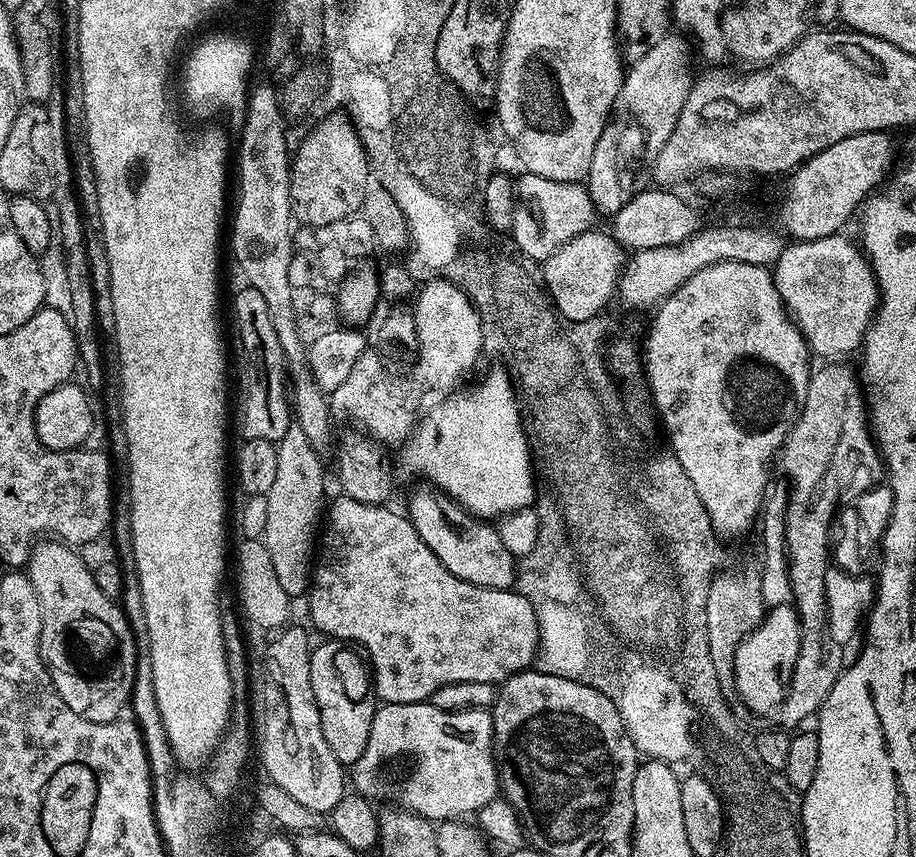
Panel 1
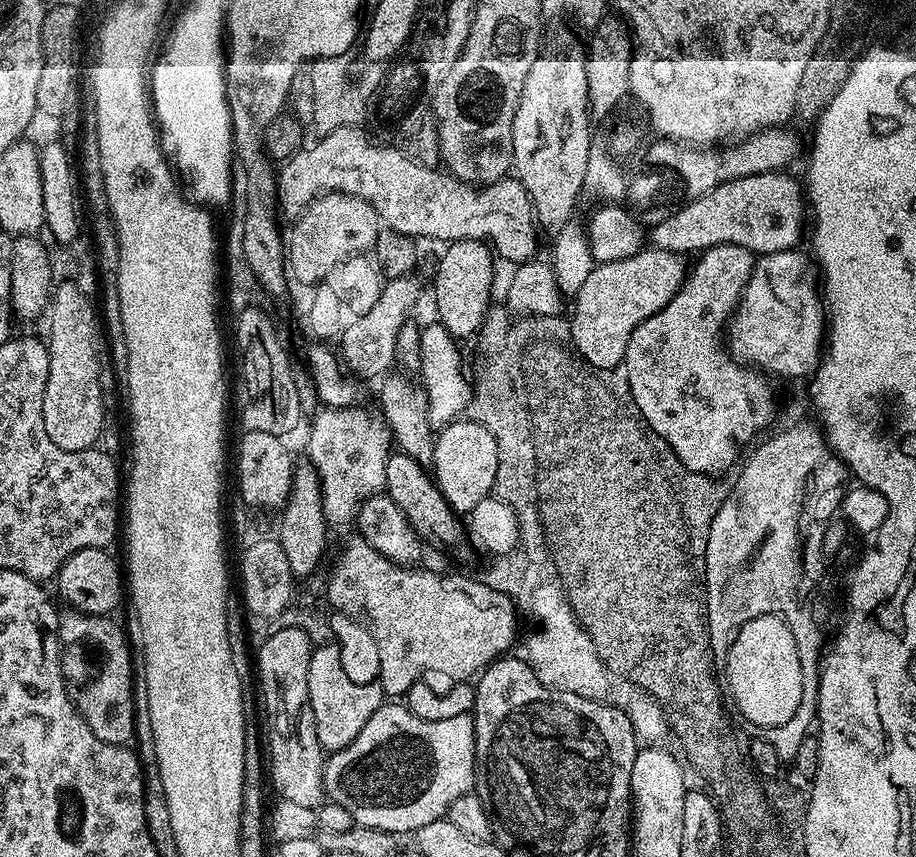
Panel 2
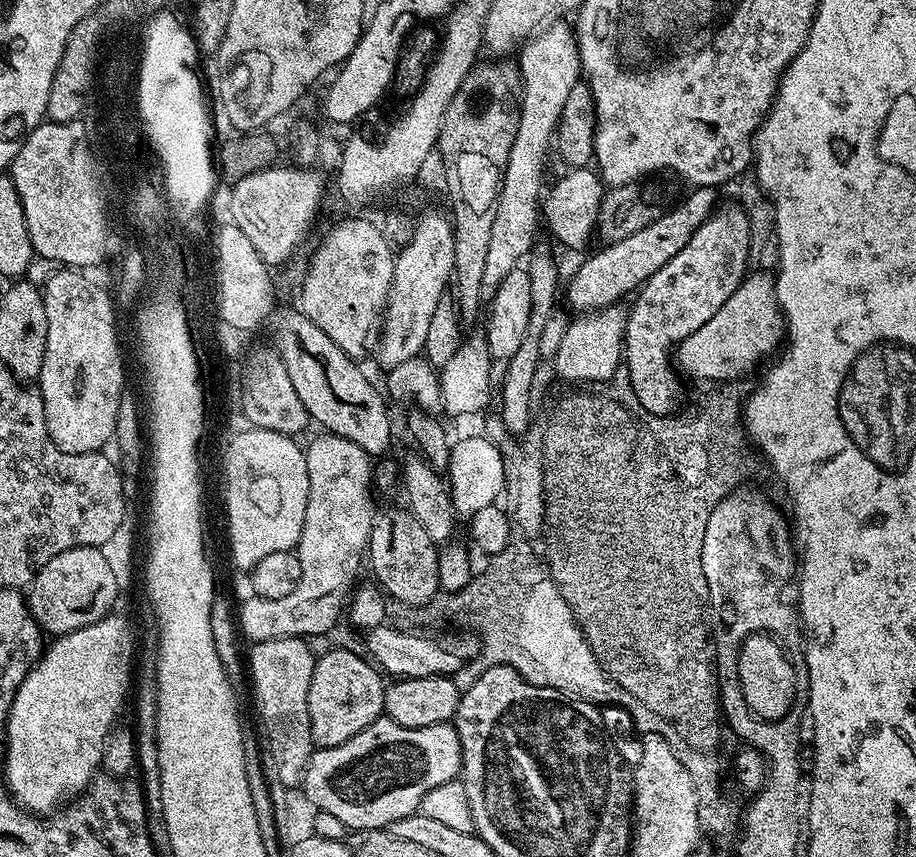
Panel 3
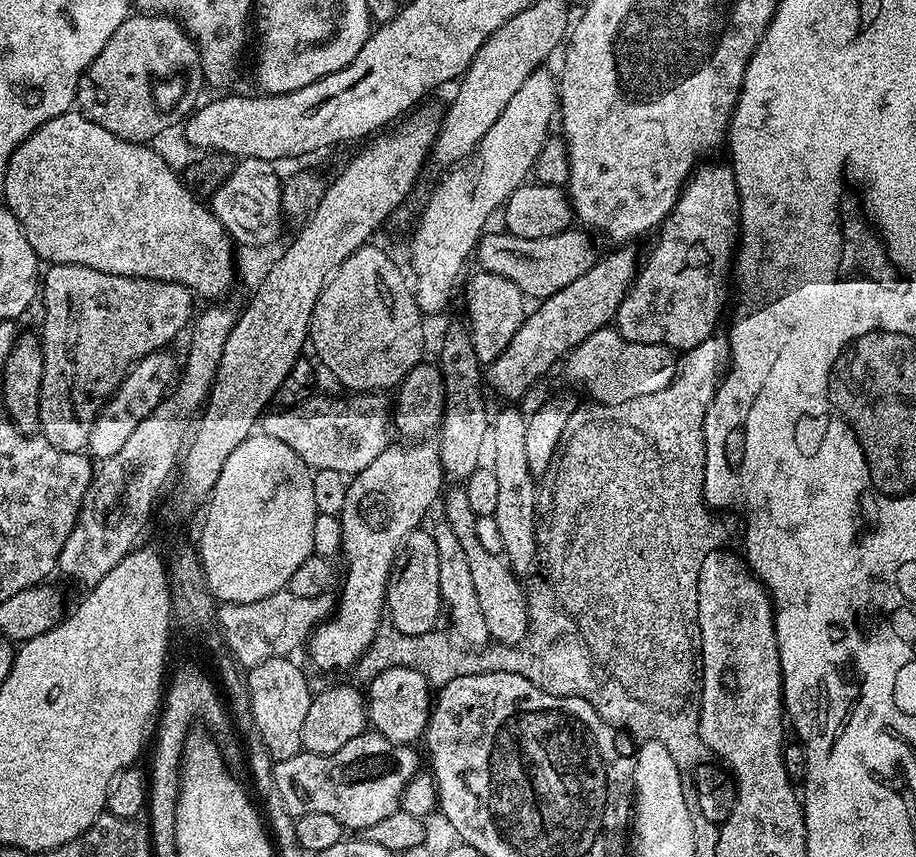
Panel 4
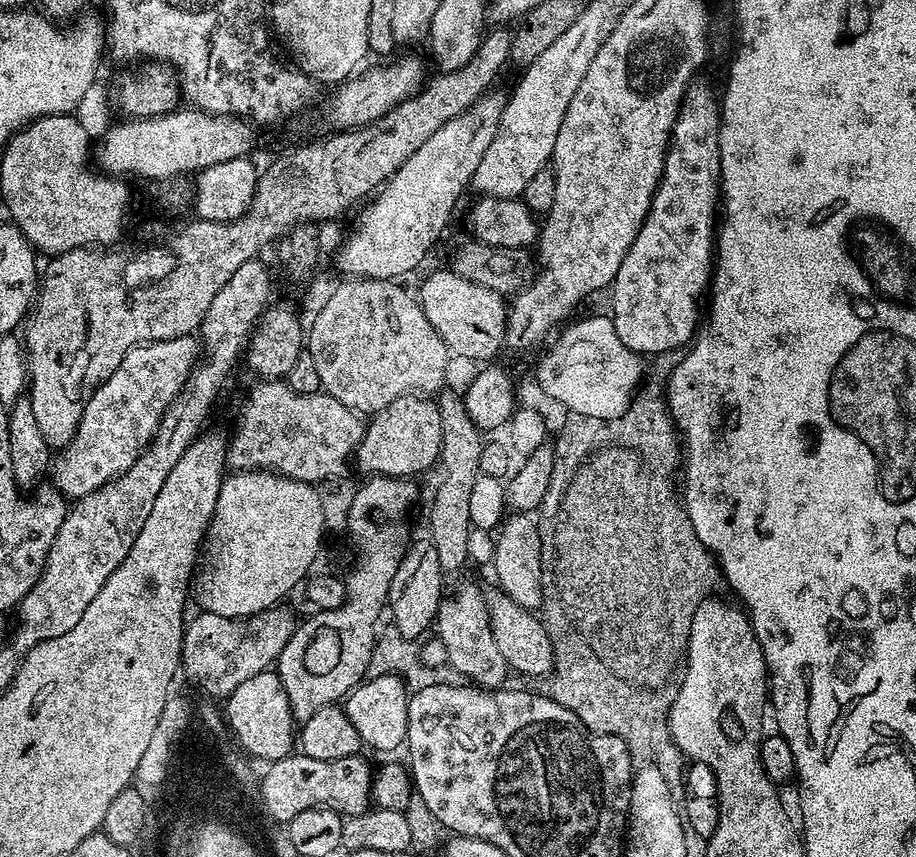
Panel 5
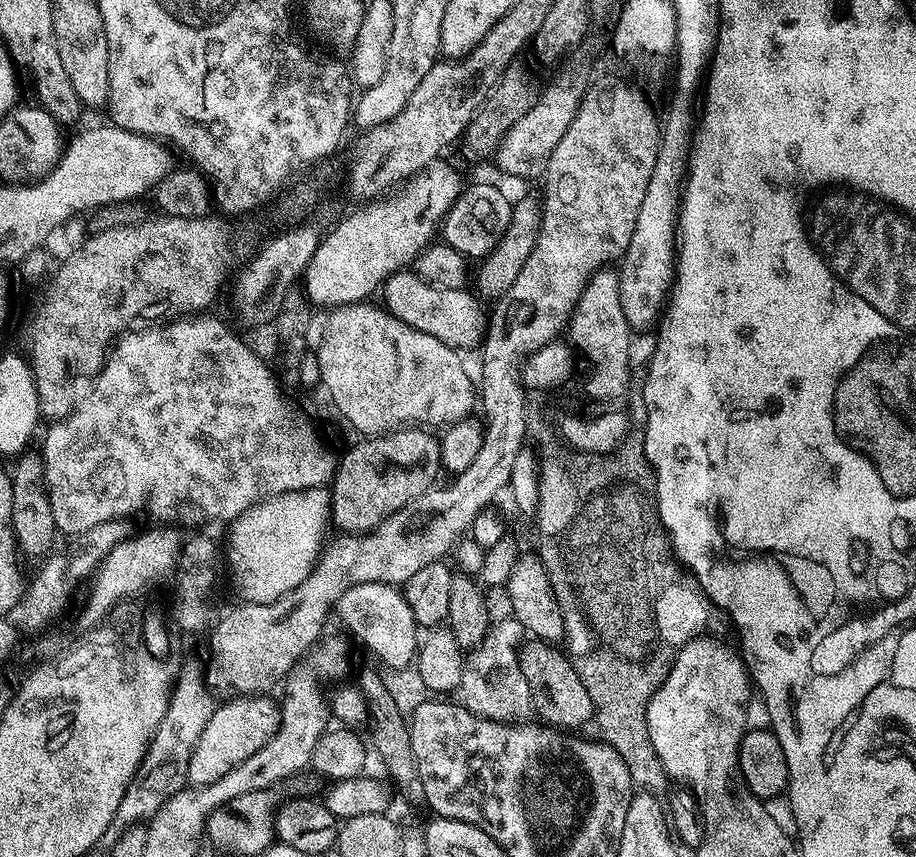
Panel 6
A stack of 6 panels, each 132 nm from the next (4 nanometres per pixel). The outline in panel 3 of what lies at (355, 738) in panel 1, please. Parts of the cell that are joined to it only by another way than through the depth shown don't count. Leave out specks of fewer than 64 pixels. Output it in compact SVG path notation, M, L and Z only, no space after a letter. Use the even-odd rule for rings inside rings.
M343 646L334 647L328 654L316 658L308 695L310 734L316 748L342 746L342 742L350 742L354 734L366 730L366 726L384 716L385 677L365 660Z

